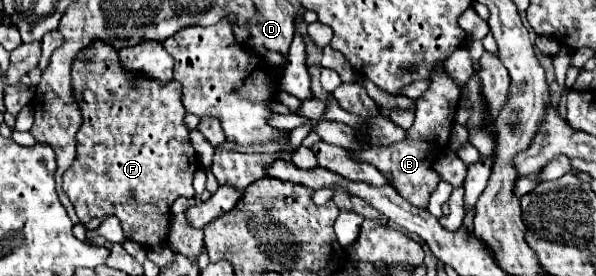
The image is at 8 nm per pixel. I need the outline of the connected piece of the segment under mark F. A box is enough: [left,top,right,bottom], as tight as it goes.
[64,41,198,245]

